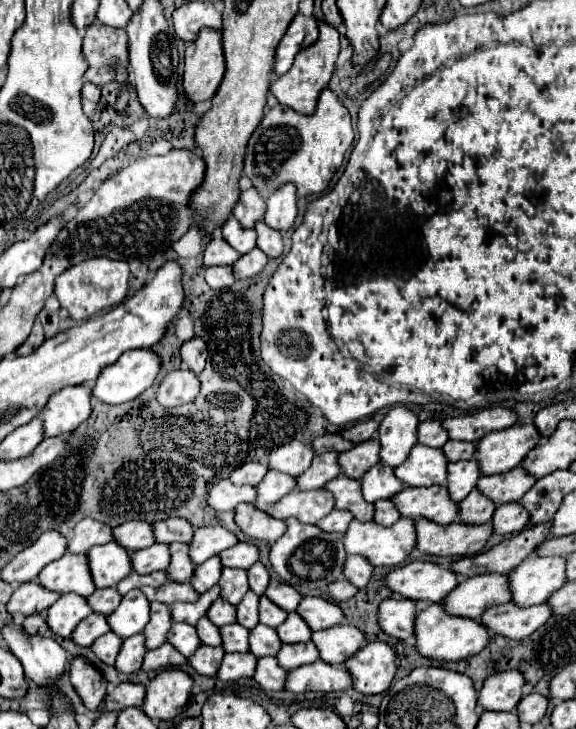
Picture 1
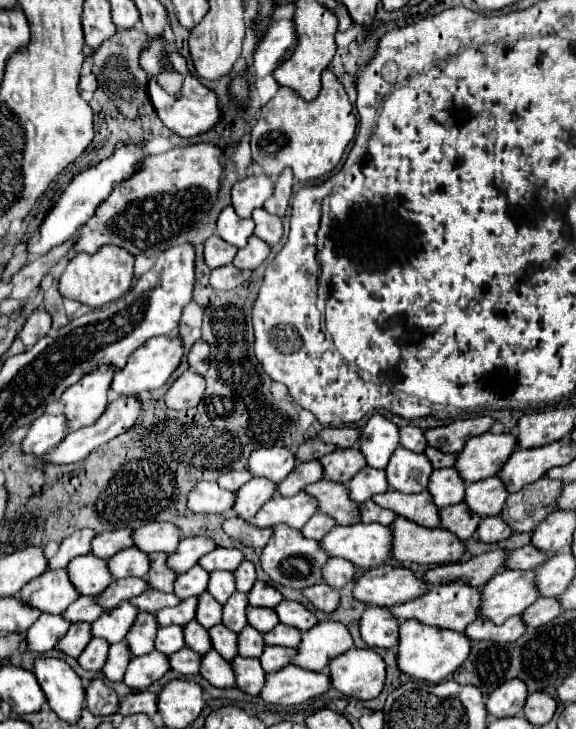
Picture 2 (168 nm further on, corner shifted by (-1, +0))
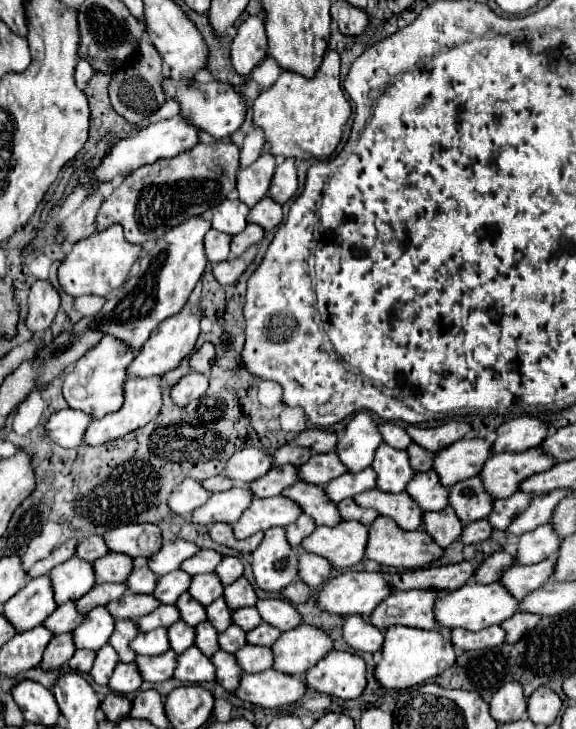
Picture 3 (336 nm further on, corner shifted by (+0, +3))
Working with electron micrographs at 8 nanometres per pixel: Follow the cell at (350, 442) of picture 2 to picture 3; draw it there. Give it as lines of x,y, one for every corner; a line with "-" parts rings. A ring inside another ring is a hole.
314,428
314,430
304,430
304,432
300,432
300,434
294,438
294,442
296,442
298,446
310,448
312,452
324,454
324,452
332,452
332,450
334,450
334,446
336,446
336,436
334,436
332,432
328,432
328,430
318,430
318,428

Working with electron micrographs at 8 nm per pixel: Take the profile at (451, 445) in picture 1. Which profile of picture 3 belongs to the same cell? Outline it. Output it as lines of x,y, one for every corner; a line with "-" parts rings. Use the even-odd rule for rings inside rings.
410,444
406,448
408,452
408,458
410,458
410,466
416,470
416,472
428,472
432,468
432,454
426,452
424,448
420,448
418,444

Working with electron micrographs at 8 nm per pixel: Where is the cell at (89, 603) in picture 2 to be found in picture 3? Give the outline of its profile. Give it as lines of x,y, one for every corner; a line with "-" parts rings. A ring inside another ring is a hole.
64,604
60,608
56,608
46,620
44,620
44,628
48,628
54,636
64,634
64,632
72,632
72,628
76,628
76,624
80,624
84,616
80,612
76,612
76,604

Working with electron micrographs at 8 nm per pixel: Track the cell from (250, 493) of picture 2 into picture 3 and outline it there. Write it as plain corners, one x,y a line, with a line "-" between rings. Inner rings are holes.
232,488
228,492
212,494
204,506
196,508
190,514
190,522
200,526
210,526
216,522
236,524
236,520
242,516
244,508
248,508
250,502
252,492
248,492
246,488

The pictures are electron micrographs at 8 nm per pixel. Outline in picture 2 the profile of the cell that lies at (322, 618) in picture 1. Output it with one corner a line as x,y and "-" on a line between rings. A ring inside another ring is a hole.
281,601
275,609
275,613
279,615
279,621
291,627
297,627
299,631
309,631
311,627
315,627
319,623
319,619
315,617
315,613
305,607
299,601

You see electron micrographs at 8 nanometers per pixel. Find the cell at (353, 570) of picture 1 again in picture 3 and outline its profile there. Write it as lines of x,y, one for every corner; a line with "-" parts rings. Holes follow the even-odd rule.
308,552
300,554
300,558
298,558
298,578
306,586
320,588
320,584
324,584
324,580
328,580
330,572
332,572
332,564
328,564
324,558
312,556

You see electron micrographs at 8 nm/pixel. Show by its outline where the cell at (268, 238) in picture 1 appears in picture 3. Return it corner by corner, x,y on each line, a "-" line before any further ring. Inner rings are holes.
266,196
250,210
248,222
260,224
264,230
270,230
282,222
282,206

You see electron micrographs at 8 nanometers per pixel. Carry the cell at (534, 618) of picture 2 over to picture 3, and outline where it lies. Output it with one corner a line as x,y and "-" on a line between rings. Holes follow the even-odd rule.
514,614
512,618
508,618
508,620
504,620
500,626
506,630
506,644
514,644
514,642
518,642
520,638
522,638
522,634
524,632
528,632
528,630
532,630
536,624
538,624
538,620
540,620
540,616
532,616
532,614

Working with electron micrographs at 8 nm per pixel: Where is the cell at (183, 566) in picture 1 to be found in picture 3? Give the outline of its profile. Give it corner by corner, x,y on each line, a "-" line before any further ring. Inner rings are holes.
134,558
132,560
132,572
126,580
126,586
134,594
150,594
152,588
156,586
156,574
148,572
148,560

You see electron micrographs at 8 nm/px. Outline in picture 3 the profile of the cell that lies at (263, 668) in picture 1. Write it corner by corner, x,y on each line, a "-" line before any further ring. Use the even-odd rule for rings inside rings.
218,650
218,652
214,652
210,656
210,662
216,666
216,682
224,690
232,692
236,688
236,684
238,684
240,674
242,674
240,668
236,668
236,658
232,654
228,654
228,652

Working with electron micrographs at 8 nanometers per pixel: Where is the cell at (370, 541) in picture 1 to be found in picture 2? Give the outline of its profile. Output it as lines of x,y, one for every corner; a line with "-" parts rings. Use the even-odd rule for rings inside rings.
379,523
335,525
329,535
321,539
321,547
331,557
343,557
357,567
377,567
391,557
393,531

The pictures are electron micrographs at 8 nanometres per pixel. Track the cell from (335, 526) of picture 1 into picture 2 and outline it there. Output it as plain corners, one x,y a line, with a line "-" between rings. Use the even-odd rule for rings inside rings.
315,513
309,521
307,521
307,525
301,529
301,533
305,535
305,537
309,537
309,539
323,539
333,527
335,527
337,523
335,523
335,519
333,517
329,517
329,515
325,515
325,513

